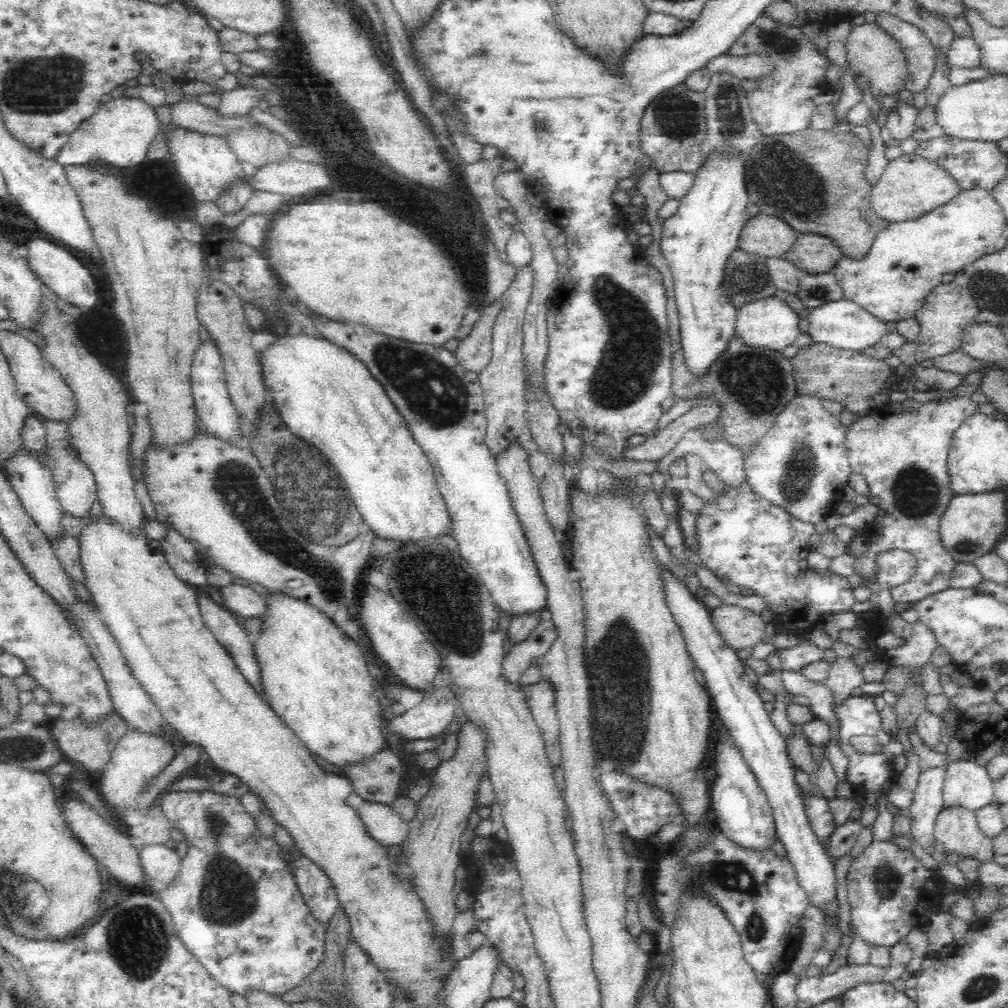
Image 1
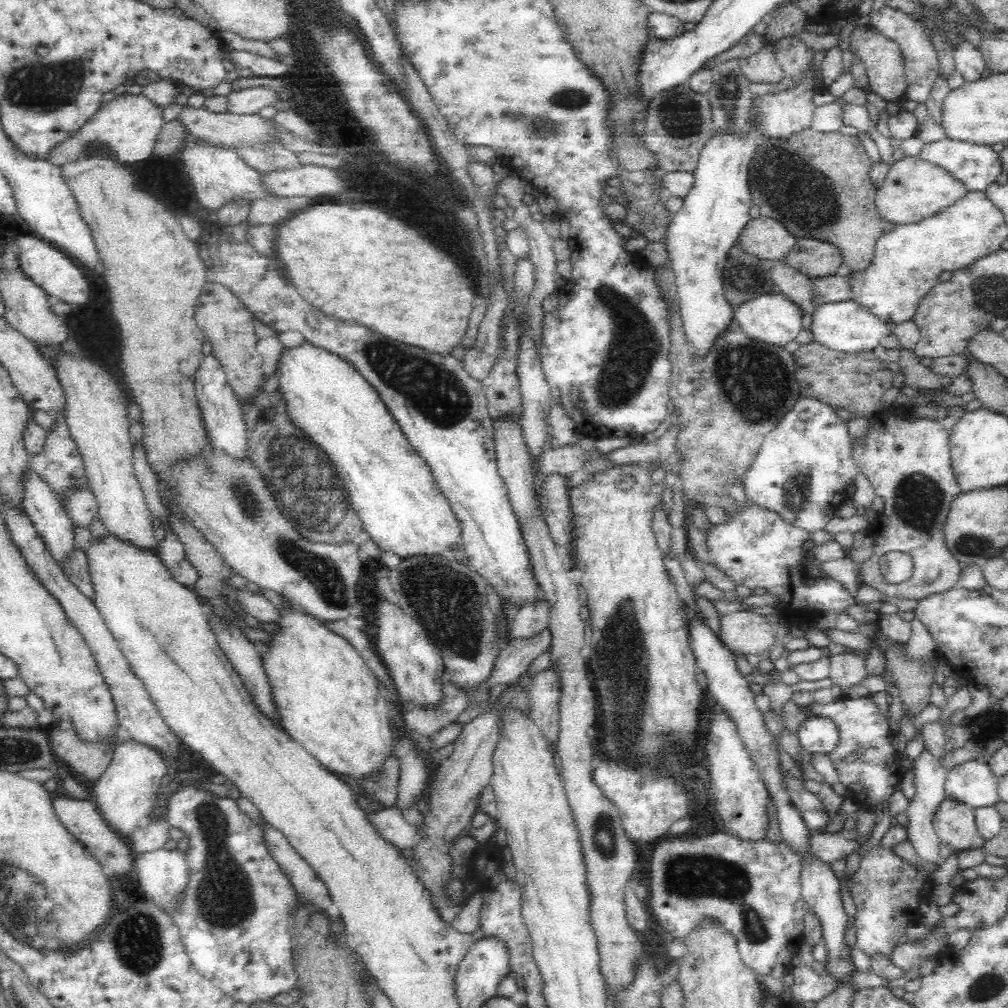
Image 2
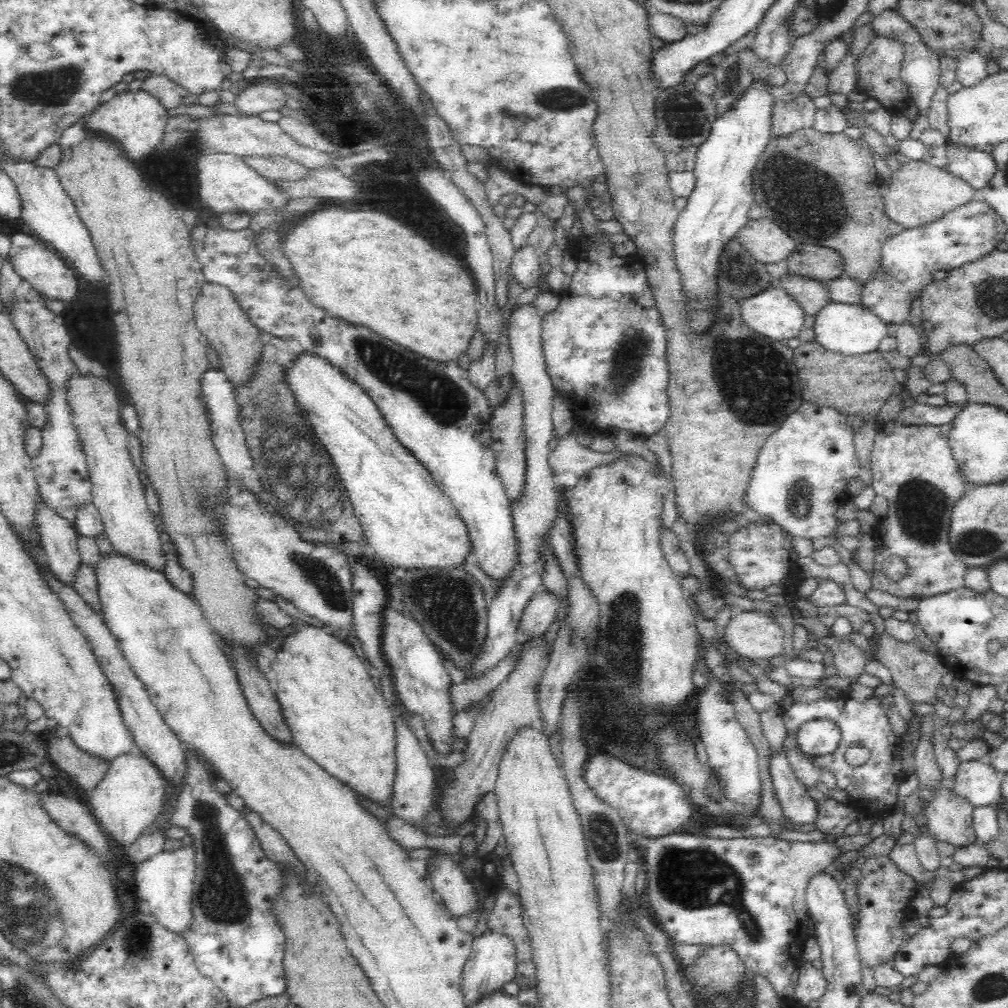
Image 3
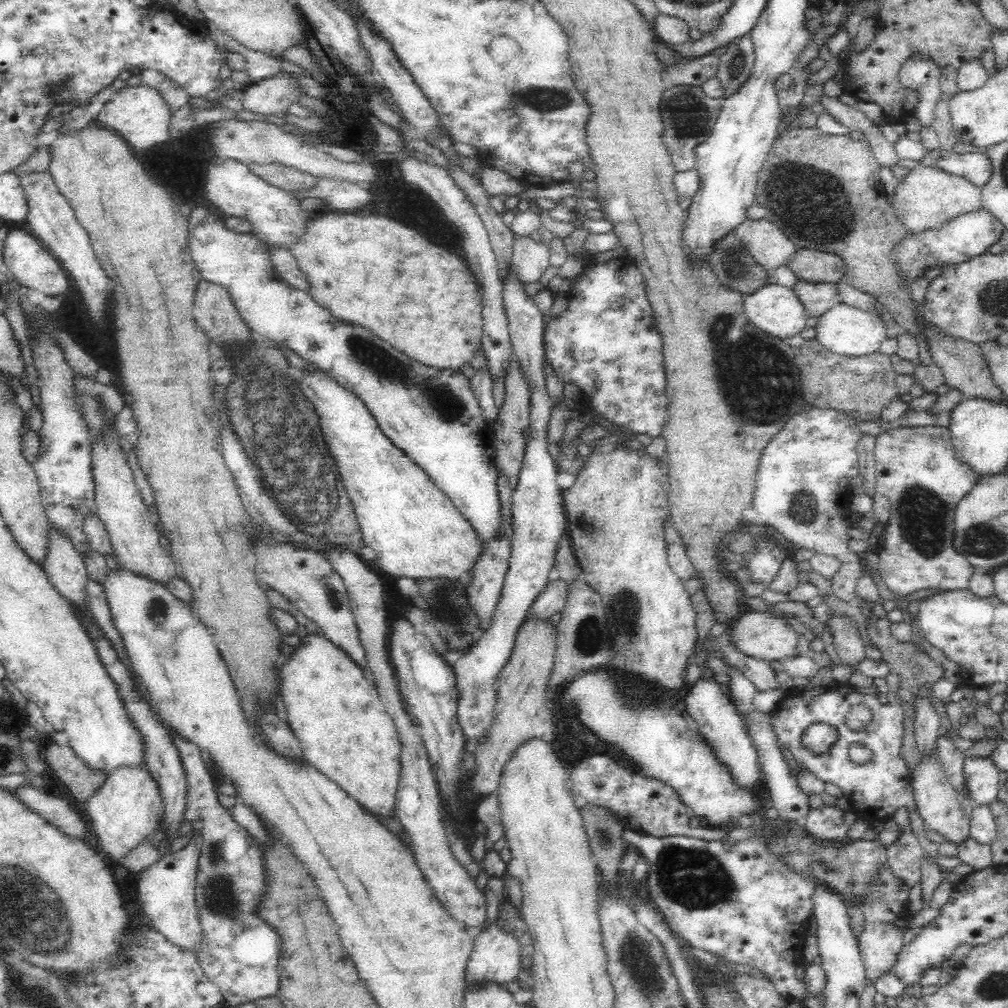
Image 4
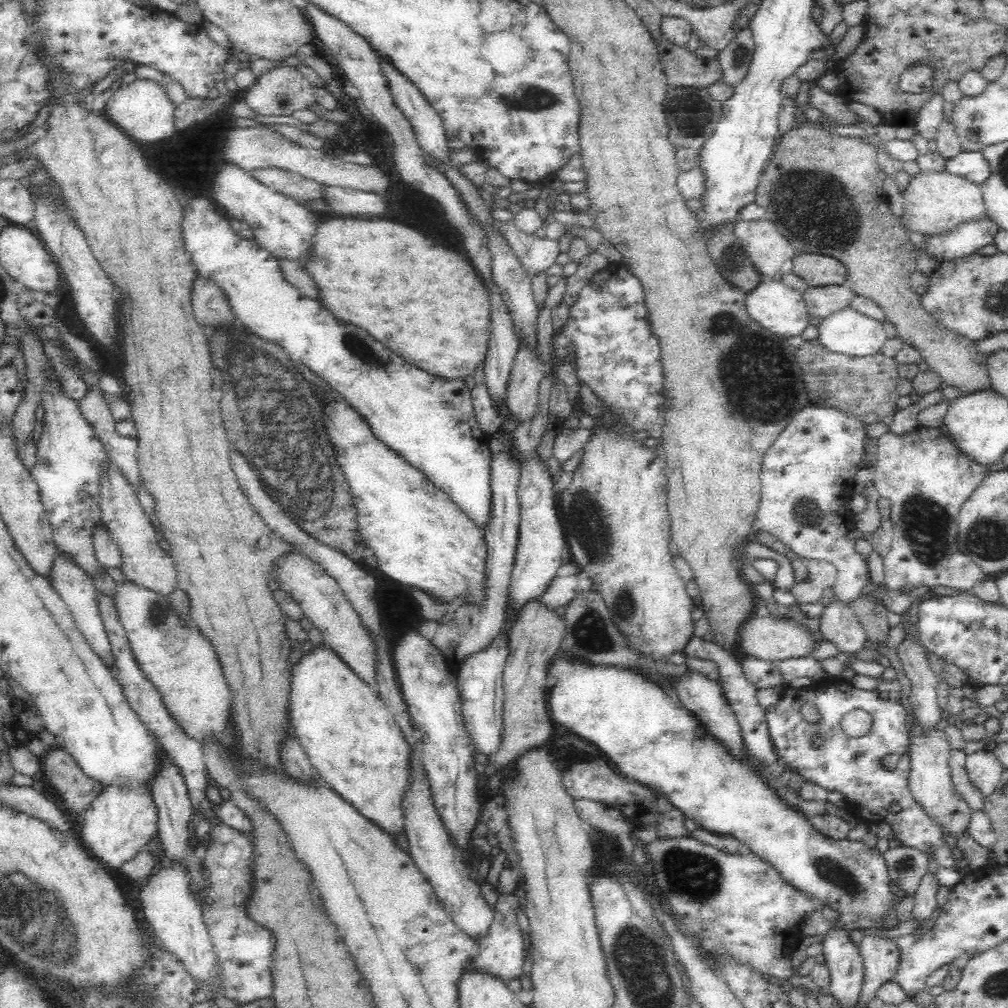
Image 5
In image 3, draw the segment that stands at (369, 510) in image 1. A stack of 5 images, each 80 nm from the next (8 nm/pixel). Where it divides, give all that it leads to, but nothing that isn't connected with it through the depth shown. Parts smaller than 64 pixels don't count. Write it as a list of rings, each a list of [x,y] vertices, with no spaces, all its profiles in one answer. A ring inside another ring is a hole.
[[[312,351],[297,353],[283,376],[310,432],[332,458],[345,492],[348,493],[348,500],[361,523],[363,536],[376,551],[377,560],[396,562],[396,565],[406,567],[462,566],[469,558],[469,540],[464,521],[439,489],[430,471],[396,437],[396,431],[384,418],[383,412],[363,384],[353,380],[328,357]]]

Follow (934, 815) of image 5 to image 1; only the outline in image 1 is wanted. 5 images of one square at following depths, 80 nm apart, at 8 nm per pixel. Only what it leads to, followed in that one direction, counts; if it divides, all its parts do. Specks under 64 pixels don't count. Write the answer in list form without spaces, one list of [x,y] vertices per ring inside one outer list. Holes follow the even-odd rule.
[[[943,808],[935,822],[935,841],[942,842],[947,853],[958,857],[977,859],[980,863],[992,863],[994,847],[978,826],[975,812],[965,808]]]

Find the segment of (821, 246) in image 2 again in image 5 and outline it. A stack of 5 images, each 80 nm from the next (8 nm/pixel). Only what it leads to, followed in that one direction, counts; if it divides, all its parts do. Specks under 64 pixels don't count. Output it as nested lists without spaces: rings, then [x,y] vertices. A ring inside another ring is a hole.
[[[797,253],[787,267],[810,287],[846,284],[845,264],[832,256],[818,253]]]

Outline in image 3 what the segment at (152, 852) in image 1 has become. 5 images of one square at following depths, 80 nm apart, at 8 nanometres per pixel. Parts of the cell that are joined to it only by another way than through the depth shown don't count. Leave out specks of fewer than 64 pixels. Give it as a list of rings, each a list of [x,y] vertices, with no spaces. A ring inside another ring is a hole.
[[[187,841],[177,850],[160,851],[150,855],[148,860],[130,866],[135,878],[136,894],[140,901],[150,905],[150,911],[158,917],[159,922],[171,928],[173,932],[182,934],[190,924],[189,904],[192,902],[192,888],[196,864],[194,864],[193,846]]]

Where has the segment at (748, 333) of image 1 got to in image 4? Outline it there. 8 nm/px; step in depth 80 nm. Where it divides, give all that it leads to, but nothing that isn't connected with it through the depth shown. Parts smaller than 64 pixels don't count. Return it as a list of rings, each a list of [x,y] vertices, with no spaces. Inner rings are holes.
[[[771,281],[755,293],[743,297],[746,318],[770,336],[787,340],[806,327],[808,316],[804,305],[790,287]]]

